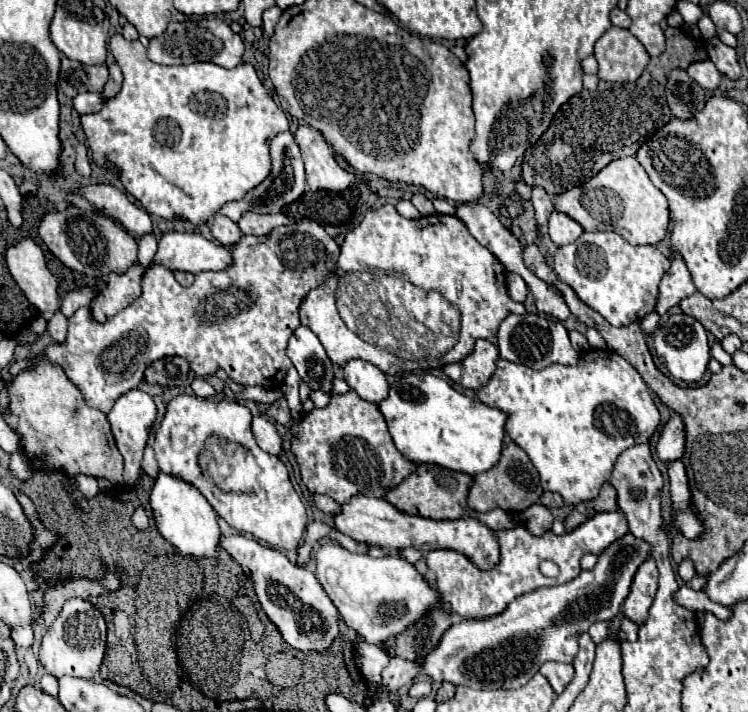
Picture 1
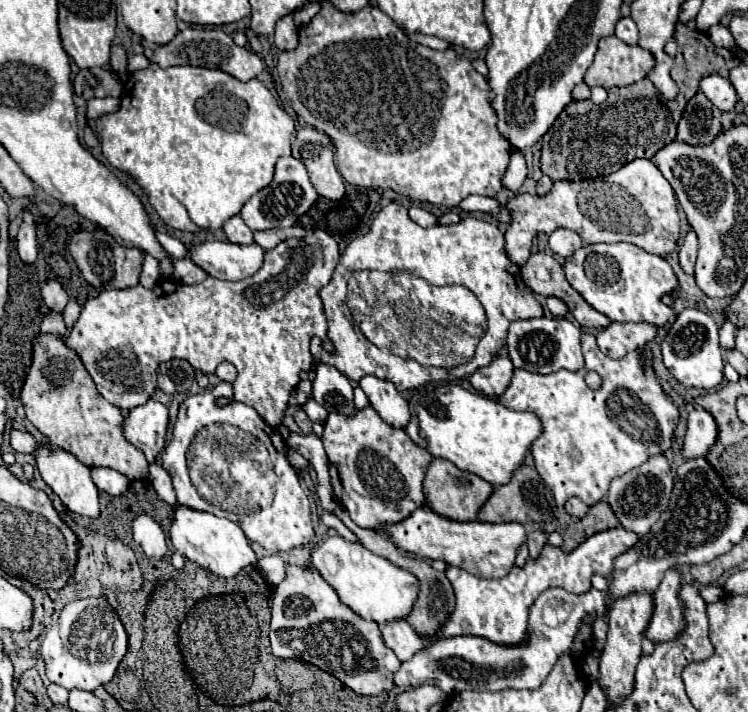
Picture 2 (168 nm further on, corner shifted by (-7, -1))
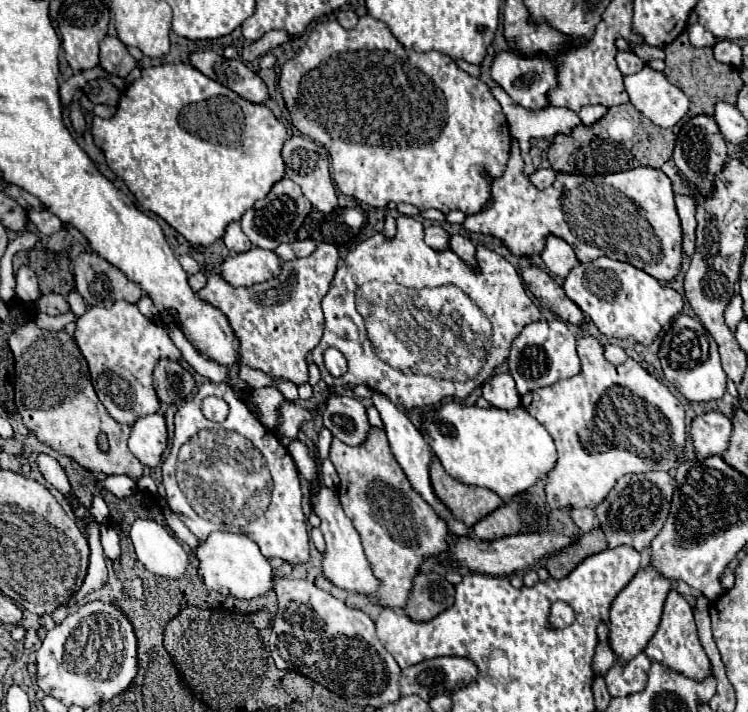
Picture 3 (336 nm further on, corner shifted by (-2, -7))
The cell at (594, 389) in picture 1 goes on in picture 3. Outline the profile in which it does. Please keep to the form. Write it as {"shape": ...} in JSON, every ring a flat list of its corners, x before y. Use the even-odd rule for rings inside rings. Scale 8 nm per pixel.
{"shape":[[595,337,577,339,577,353,581,359,581,373,567,381,559,381,551,387,531,391,521,399,521,405,549,431,557,445,559,461,555,469,547,475,547,503,551,509,567,507,597,507,609,491,615,487,617,479,627,473,647,473,647,471,669,471,677,465,683,455,687,425,685,409,673,397,673,393,649,375,635,359,627,359,621,365,611,365,603,355,603,345]]}

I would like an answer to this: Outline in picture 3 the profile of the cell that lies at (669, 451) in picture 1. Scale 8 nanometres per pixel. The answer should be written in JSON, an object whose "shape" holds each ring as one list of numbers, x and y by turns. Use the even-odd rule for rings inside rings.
{"shape":[[709,411,693,419,691,439,699,459,709,455,723,455,731,439,731,419,725,413]]}

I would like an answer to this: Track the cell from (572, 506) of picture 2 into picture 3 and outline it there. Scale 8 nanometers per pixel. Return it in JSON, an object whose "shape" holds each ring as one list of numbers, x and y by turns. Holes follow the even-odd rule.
{"shape":[[573,509,573,511,571,511,571,517,573,517,575,525,577,525,583,533,595,529,595,511,593,511,593,509]]}

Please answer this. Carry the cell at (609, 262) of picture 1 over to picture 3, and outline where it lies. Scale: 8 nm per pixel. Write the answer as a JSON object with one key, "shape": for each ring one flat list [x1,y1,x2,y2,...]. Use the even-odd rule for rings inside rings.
{"shape":[[599,257,591,263,579,263,577,267,573,267,571,273,565,277,563,289,565,289,567,297,597,325,597,329,603,335,609,335,615,339,631,337,641,345,651,345,657,339,663,325,669,323,683,307,683,297,675,289,671,289,669,285,661,285,657,279,653,279,651,275,647,275,641,269,635,269,629,263,613,261,609,257]]}

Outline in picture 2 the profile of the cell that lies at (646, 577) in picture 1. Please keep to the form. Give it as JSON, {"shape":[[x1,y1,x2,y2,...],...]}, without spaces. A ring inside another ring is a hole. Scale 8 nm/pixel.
{"shape":[[668,569,658,589,652,593,654,611,646,629,646,637,654,643,674,639,684,627,682,603,678,599,680,581,682,581,680,573,676,569]]}

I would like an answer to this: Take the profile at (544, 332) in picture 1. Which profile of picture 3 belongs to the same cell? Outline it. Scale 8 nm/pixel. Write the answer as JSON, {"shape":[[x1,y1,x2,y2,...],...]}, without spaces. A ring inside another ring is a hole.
{"shape":[[541,319,537,323,527,325,521,335,513,341,509,353,509,373,517,383,519,395,527,395,529,391,555,385,561,379,575,377,581,371,581,361,575,351,575,335,567,329,565,321]]}

